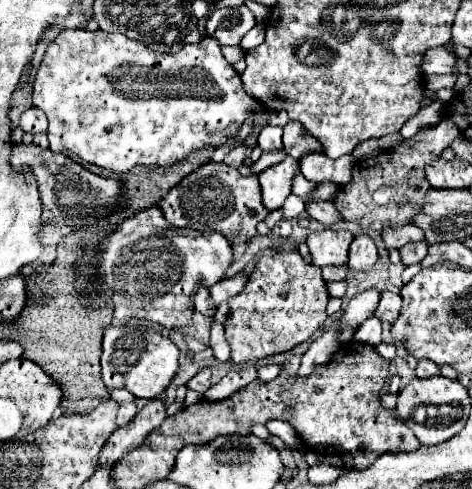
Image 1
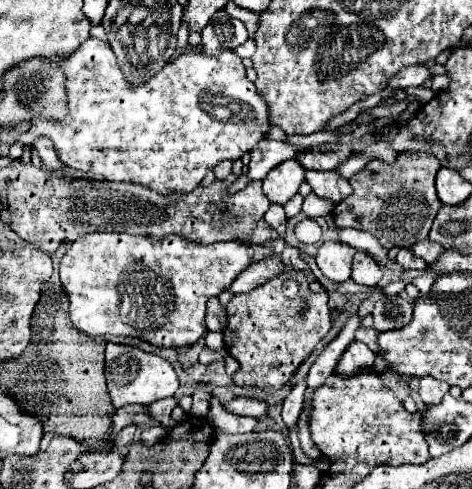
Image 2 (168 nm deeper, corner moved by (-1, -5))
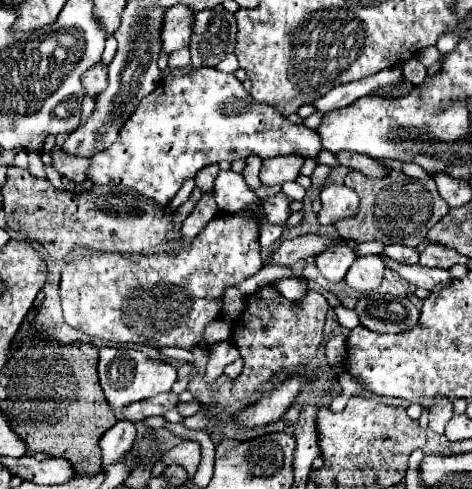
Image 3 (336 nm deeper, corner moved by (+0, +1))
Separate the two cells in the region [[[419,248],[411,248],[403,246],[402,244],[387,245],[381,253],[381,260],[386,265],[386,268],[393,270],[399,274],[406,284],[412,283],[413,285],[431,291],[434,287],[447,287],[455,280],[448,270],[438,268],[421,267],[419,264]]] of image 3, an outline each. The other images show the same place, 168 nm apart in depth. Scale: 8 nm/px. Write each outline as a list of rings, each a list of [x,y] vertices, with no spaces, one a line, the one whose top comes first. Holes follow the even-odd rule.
[[[402,244],[387,245],[381,256],[387,256],[389,259],[402,264],[419,263],[419,248],[411,248]]]
[[[381,256],[381,260],[386,265],[386,268],[393,270],[399,274],[406,284],[413,285],[431,291],[434,287],[447,287],[455,280],[448,270],[438,268],[421,267],[421,264],[402,264],[397,263],[387,256]]]

